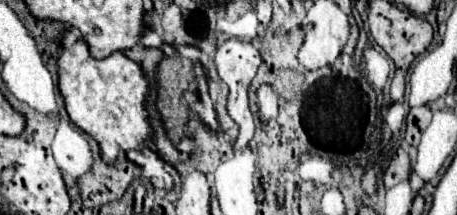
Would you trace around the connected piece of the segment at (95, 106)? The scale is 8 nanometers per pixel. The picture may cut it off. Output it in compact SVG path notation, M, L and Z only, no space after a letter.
M78 40L74 46L64 48L58 58L58 88L70 120L98 142L104 162L112 164L120 150L142 148L150 140L152 130L144 110L148 82L142 68L122 52L112 52L108 58L96 60L88 54L88 44Z

